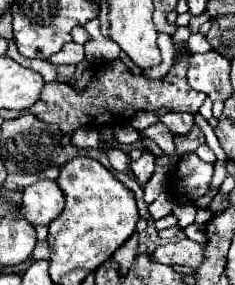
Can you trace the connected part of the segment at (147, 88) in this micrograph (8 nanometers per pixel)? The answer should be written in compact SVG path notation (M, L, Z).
M180 43L182 51L176 51L174 55L174 65L168 71L166 77L162 79L148 79L148 77L136 77L132 71L120 61L106 61L100 63L90 79L90 83L80 91L68 83L46 83L44 95L40 95L40 103L32 105L28 109L30 115L38 117L44 123L58 125L60 133L74 133L80 127L92 125L92 127L122 127L126 121L132 119L136 111L156 111L156 109L168 109L176 113L198 113L202 101L206 99L204 93L194 91L188 81L186 81L186 71L188 71L188 59L190 51L186 43Z

